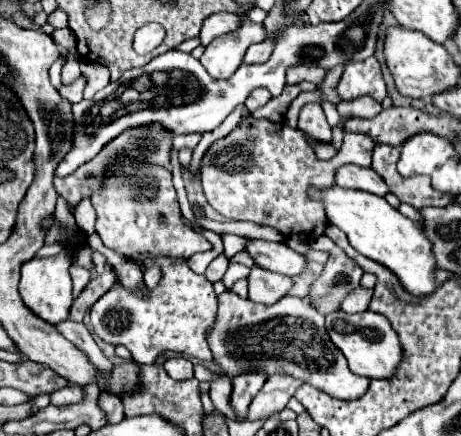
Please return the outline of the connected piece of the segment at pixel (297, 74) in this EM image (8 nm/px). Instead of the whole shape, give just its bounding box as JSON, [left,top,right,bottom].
[286,65,326,85]

